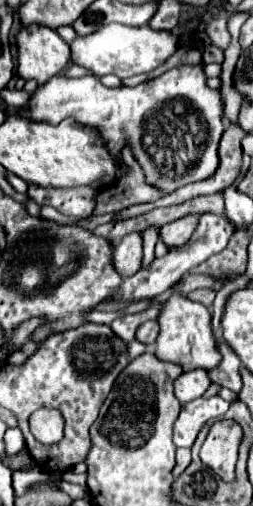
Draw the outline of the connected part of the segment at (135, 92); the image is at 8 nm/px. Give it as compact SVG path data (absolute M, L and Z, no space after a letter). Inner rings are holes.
M202 66L172 68L162 76L154 80L146 80L134 88L128 86L106 88L96 76L66 78L64 74L60 74L56 78L50 78L44 86L38 86L30 96L30 100L22 108L18 108L18 116L24 116L28 120L42 120L48 124L60 124L64 118L70 116L86 126L96 126L114 154L120 152L124 142L130 140L130 146L138 162L146 170L146 180L152 186L164 190L166 194L190 182L204 180L212 176L218 168L218 142L224 132L222 100L216 90L210 90L206 86L206 76L202 72Z

